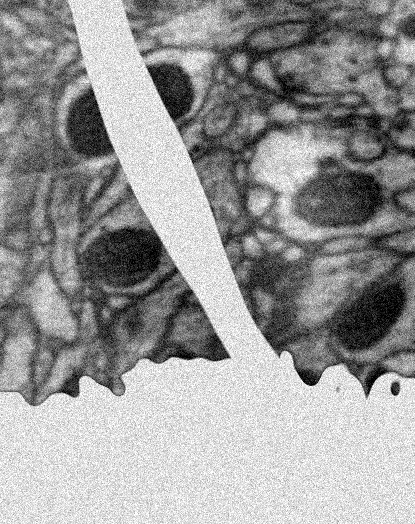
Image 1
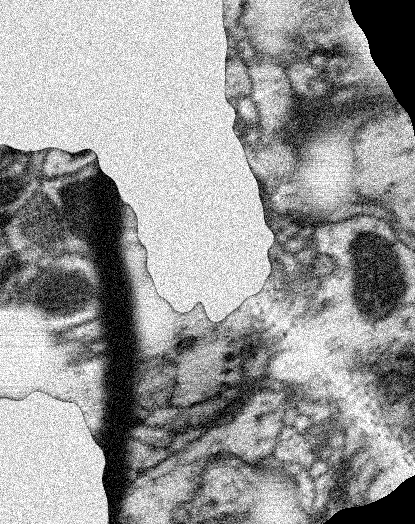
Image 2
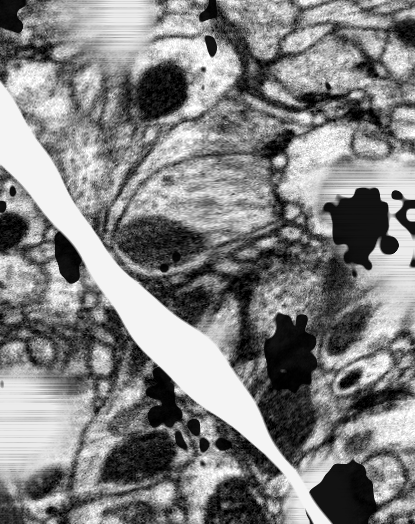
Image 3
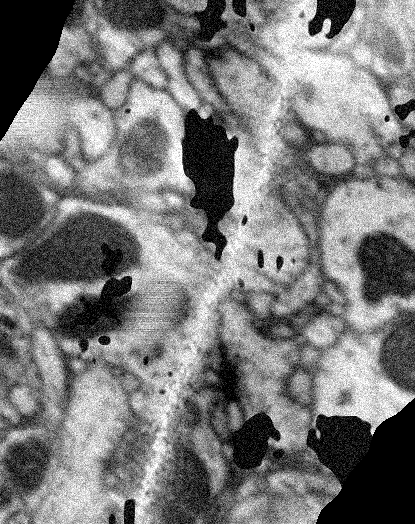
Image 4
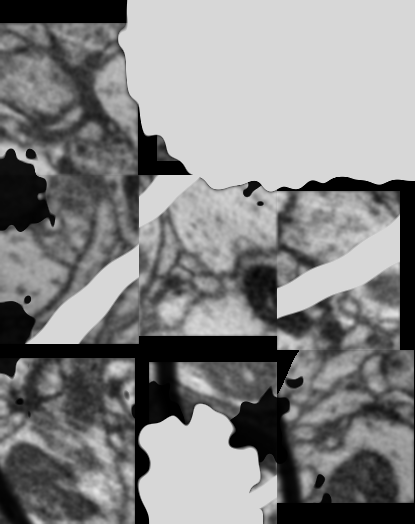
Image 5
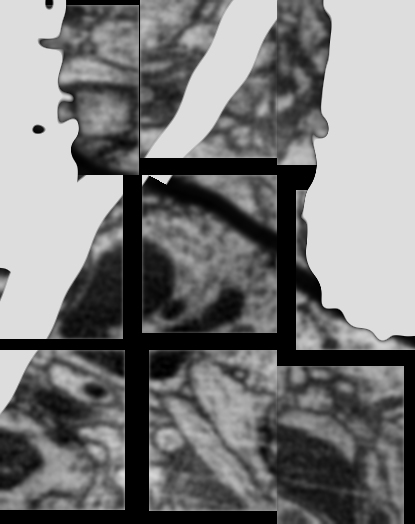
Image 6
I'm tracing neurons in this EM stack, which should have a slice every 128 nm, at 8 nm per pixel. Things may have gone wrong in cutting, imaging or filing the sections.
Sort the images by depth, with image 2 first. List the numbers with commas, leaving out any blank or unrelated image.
2, 6, 4, 5, 3, 1

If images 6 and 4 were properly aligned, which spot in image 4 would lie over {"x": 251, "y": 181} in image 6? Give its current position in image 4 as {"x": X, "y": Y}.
{"x": 278, "y": 179}

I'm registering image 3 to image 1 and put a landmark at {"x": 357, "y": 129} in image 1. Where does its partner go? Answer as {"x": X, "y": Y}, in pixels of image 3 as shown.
{"x": 360, "y": 126}

